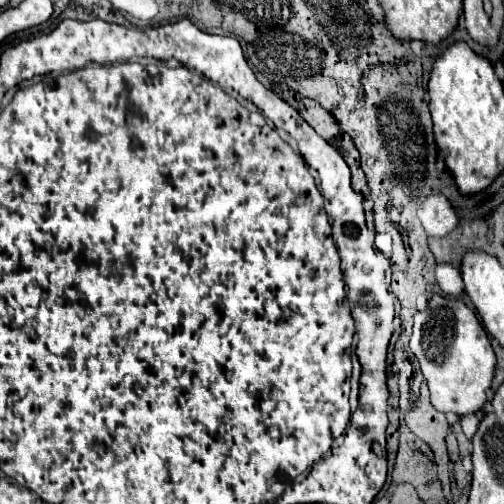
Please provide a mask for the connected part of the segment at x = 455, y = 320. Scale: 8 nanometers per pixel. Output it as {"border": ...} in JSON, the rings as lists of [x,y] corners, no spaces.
{"border":[[[434,294],[428,302],[426,312],[416,312],[414,332],[410,338],[410,348],[420,362],[422,374],[430,388],[432,406],[438,412],[452,412],[456,416],[466,416],[480,412],[488,400],[488,390],[494,380],[496,356],[490,346],[488,332],[462,300],[450,300]]]}

